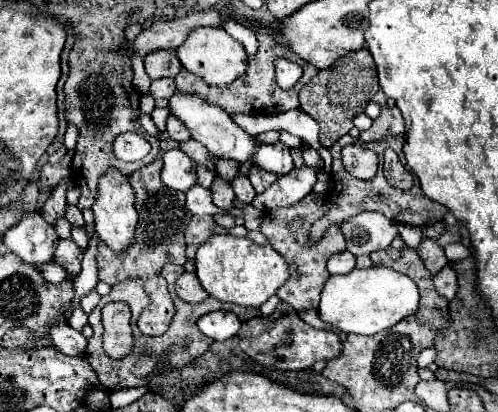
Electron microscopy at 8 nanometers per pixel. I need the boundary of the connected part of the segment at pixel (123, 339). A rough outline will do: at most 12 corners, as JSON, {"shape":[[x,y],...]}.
{"shape":[[124,302],[102,310],[104,352],[124,358],[132,348],[130,310]]}

